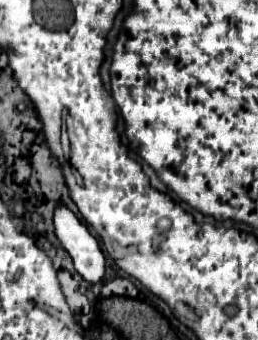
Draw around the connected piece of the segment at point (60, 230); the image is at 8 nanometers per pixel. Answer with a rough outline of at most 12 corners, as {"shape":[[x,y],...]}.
{"shape":[[63,205],[55,235],[87,283],[105,279],[105,255],[89,229]]}

